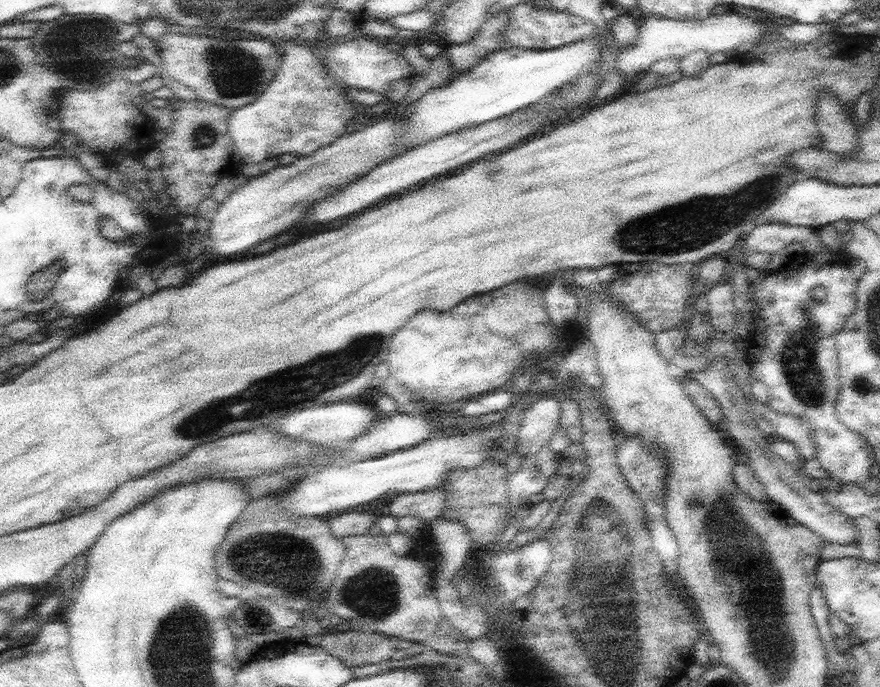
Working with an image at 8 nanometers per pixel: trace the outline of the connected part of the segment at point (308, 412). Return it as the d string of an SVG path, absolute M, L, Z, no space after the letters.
M335 402L334 404L326 404L322 406L310 407L298 410L292 416L283 416L276 420L270 426L270 429L280 431L287 437L292 437L316 444L326 445L327 448L345 446L350 444L357 436L365 433L380 417L376 416L376 412L368 406L362 406L358 402Z

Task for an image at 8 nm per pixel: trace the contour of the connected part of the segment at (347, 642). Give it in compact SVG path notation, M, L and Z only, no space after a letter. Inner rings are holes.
M353 628L324 634L320 645L354 670L363 669L366 664L390 660L398 648L393 636Z

